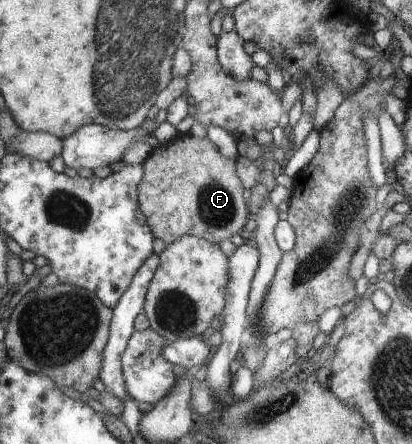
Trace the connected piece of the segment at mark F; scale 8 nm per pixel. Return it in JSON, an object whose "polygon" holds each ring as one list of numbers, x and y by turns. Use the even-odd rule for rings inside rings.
{"polygon":[[176,133,165,144,153,149,147,161,142,163,142,181,138,185,138,205,146,216,157,239,165,245,177,241,182,235,190,235,206,239,209,243,219,241,233,235,241,229,247,219,247,206,243,185,235,175,235,160,221,157,217,147,206,137,196,139,193,135]]}

